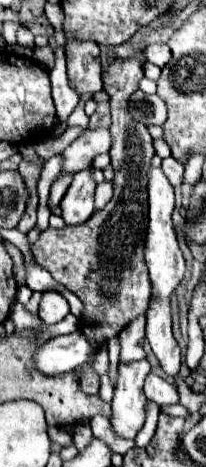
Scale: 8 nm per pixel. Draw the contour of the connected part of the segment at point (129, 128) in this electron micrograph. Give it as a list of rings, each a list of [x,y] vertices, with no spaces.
[[[144,54],[128,60],[116,60],[104,74],[104,90],[110,96],[112,106],[112,168],[116,170],[114,198],[92,218],[80,226],[66,226],[62,230],[48,228],[40,234],[40,240],[32,246],[36,262],[46,268],[56,282],[72,290],[84,304],[80,316],[80,332],[88,336],[94,346],[92,358],[84,366],[76,368],[80,388],[86,394],[98,394],[100,376],[94,370],[94,360],[102,344],[116,338],[132,318],[146,314],[150,302],[150,278],[144,262],[144,234],[148,232],[148,194],[146,172],[154,152],[154,140],[142,122],[136,122],[128,114],[130,96],[138,90],[138,82],[144,76]]]

